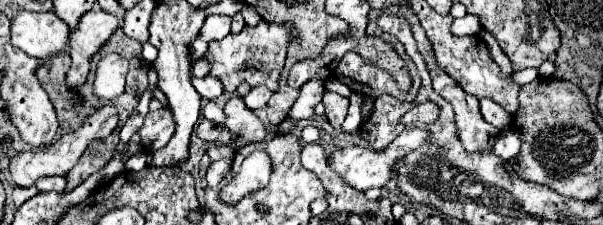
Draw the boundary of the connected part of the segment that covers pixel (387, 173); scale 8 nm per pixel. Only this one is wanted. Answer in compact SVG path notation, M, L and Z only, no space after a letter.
M406 128L404 132L400 132L400 136L396 136L392 140L392 144L388 144L384 150L372 150L372 148L364 148L364 146L354 146L354 148L342 148L336 150L334 154L330 154L330 164L332 168L336 168L336 172L340 172L340 176L346 180L346 184L352 184L358 190L368 190L368 188L384 188L392 178L394 178L394 166L398 160L402 160L404 156L408 156L414 148L424 146L430 142L430 132L424 128Z

